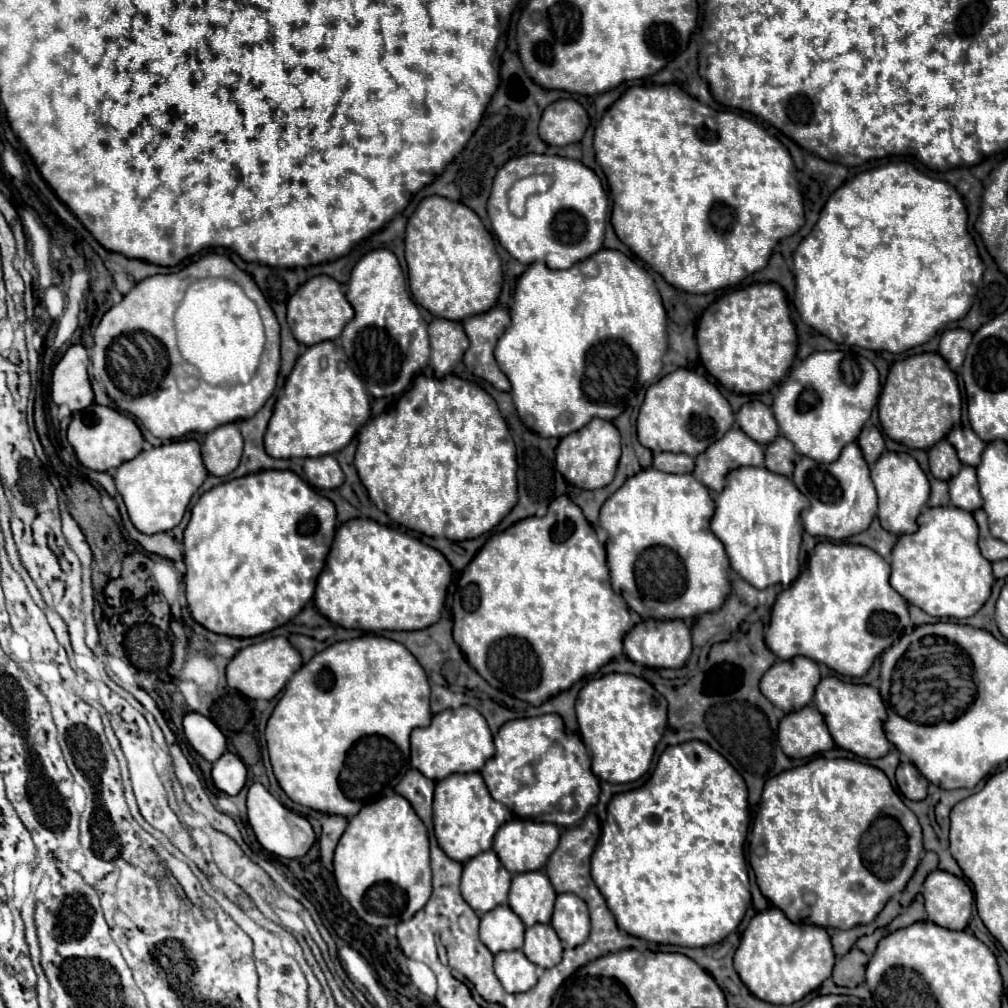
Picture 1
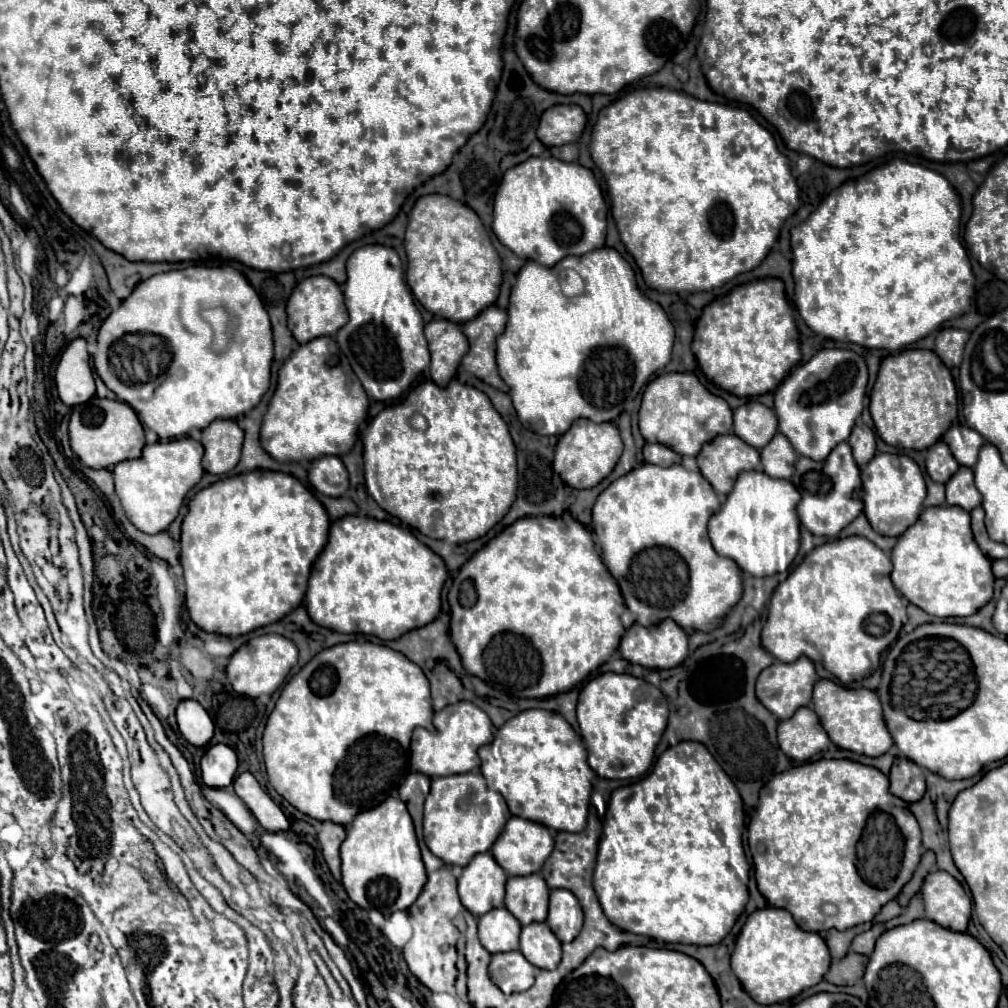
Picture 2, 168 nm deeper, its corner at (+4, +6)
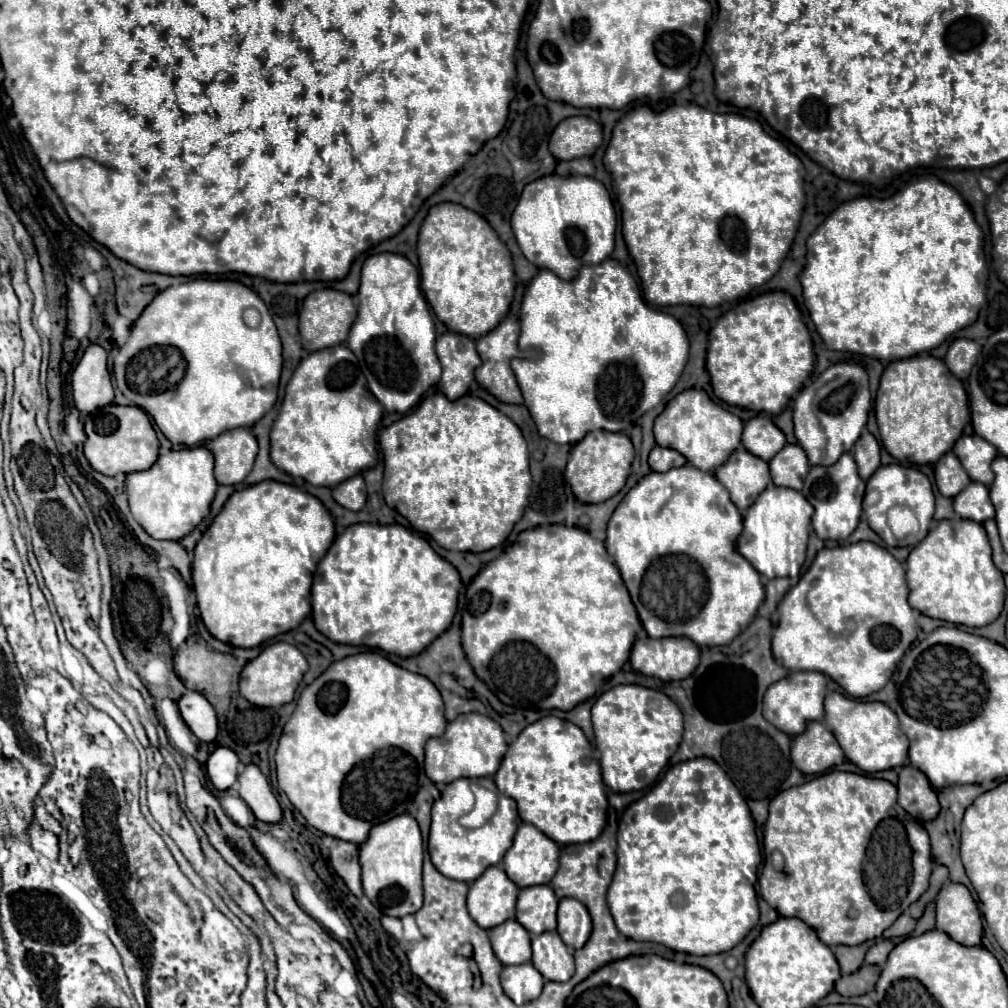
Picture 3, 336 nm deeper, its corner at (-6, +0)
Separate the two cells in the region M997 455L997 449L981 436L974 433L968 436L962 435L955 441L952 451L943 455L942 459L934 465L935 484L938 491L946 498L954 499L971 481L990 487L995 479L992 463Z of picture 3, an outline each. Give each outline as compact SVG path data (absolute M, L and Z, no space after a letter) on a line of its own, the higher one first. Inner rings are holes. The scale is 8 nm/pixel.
M977 434L962 435L952 449L971 481L990 487L995 479L992 463L997 457L997 449Z
M953 451L947 452L934 465L935 484L943 496L954 499L971 483L971 477L964 471Z

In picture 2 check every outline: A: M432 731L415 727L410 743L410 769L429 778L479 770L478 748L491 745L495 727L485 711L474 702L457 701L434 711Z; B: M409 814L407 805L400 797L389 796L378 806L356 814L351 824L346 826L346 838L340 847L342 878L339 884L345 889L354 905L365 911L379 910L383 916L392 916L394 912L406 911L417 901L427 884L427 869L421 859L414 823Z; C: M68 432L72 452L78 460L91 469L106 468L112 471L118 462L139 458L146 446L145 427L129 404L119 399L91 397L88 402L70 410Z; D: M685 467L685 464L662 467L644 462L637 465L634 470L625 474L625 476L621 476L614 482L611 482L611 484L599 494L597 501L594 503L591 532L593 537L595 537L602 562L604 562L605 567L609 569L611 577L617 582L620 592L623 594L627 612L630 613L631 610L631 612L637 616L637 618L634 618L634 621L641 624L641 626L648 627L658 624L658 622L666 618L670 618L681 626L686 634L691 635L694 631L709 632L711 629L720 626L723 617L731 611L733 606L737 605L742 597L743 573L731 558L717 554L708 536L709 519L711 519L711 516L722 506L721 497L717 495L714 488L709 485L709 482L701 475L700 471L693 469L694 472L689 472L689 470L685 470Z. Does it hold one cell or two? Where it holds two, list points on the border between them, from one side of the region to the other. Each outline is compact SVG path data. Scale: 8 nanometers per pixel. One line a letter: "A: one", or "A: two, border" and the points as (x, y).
A: one
B: one
C: one
D: one

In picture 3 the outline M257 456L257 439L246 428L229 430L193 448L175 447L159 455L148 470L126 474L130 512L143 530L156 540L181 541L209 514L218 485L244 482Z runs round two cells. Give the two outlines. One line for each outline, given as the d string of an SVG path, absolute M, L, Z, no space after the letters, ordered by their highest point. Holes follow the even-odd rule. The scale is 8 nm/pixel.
M237 428L205 443L214 456L214 476L218 485L246 480L258 456L258 443L250 429Z
M205 444L193 448L175 447L158 456L148 470L126 474L130 512L149 536L156 540L181 541L209 514L218 489L214 456Z

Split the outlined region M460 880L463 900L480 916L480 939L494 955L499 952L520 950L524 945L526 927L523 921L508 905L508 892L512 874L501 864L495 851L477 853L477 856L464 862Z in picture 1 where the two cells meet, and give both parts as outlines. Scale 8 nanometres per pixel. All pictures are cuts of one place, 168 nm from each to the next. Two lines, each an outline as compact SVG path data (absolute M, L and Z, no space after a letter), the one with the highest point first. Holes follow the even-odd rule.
M495 851L477 853L464 862L460 880L463 900L480 917L495 907L508 903L508 892L512 874L501 864Z
M508 903L480 917L480 939L494 955L520 950L526 927Z

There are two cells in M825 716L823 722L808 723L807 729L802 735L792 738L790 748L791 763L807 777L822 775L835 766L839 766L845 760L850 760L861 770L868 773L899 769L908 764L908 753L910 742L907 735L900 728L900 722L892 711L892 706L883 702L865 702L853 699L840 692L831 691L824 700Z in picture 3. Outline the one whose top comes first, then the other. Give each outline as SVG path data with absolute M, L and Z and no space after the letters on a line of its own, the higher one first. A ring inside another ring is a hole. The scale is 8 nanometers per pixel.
M831 691L824 700L824 725L838 740L847 760L868 773L899 769L908 764L910 742L900 728L892 706L883 702L865 702L840 692Z
M816 721L808 723L802 735L792 738L790 758L807 777L822 775L847 760L830 729Z

